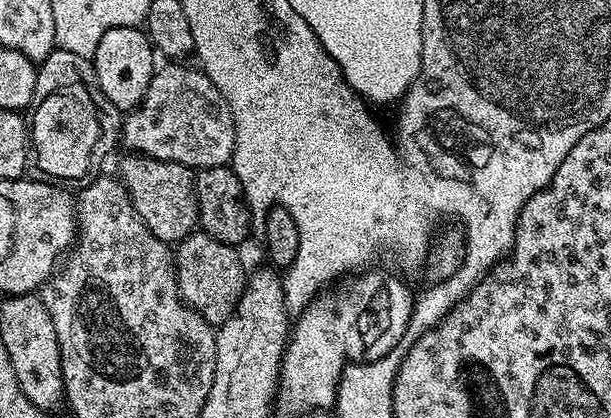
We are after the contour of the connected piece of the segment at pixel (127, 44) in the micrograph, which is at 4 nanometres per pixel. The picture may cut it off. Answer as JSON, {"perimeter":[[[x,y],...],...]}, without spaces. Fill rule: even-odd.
{"perimeter":[[[136,26],[112,28],[100,36],[100,44],[96,44],[93,81],[98,82],[102,94],[121,112],[135,110],[144,100],[144,92],[148,92],[148,84],[156,69],[156,51],[150,45],[145,29]]]}

